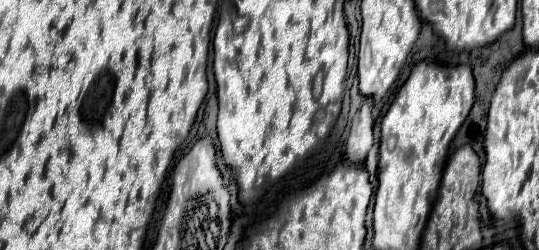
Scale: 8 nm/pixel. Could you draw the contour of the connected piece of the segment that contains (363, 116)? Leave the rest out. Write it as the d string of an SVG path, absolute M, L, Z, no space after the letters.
M366 99L362 103L362 107L358 109L358 113L352 117L350 123L350 135L346 141L346 157L348 161L356 161L356 163L364 163L370 147L372 147L372 101Z

